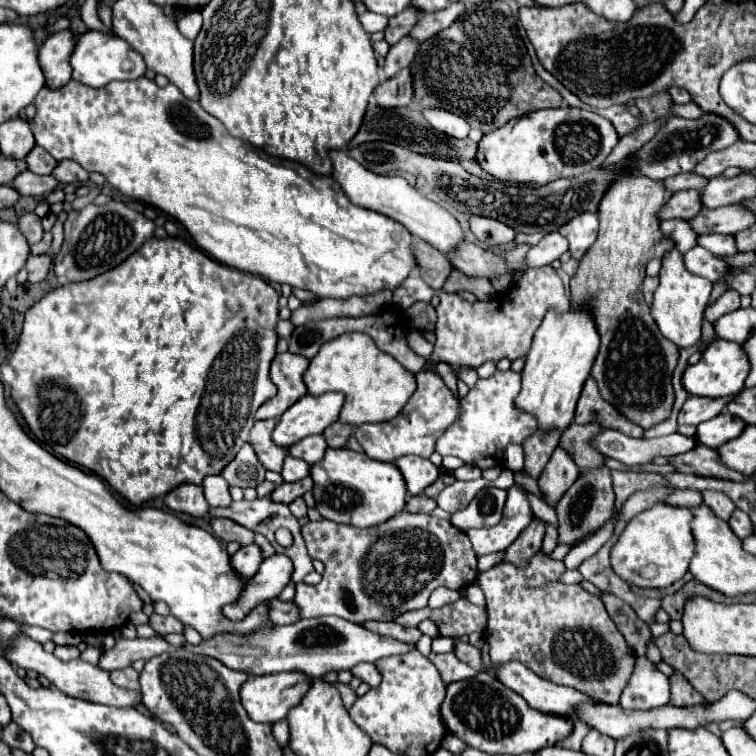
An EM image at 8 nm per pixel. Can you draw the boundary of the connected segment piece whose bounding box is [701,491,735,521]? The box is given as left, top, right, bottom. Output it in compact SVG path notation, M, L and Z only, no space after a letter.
M701 491L701 495L703 495L703 501L715 511L717 517L721 517L723 521L727 521L727 517L731 517L735 505L731 503L731 499L725 493L721 493L721 491Z

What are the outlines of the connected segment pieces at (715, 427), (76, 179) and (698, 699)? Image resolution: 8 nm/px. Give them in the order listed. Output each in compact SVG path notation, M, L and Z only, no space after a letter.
M721 413L721 415L717 415L717 417L705 421L705 423L701 423L697 427L697 441L701 445L719 449L727 441L739 437L743 429L745 429L745 421L743 419L733 417L729 413Z
M61 161L59 169L55 169L55 177L61 179L61 183L87 183L89 173L75 161Z
M675 673L675 675L671 677L671 703L673 703L675 707L707 705L707 701L703 699L703 695L697 693L697 691L689 685L689 681L687 681L683 675L679 675L679 673Z

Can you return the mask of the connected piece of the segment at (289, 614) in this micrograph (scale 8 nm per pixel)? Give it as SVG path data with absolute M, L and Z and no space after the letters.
M279 599L269 601L269 621L277 623L277 625L285 625L285 623L295 623L299 621L299 609L295 607L295 603L283 603Z

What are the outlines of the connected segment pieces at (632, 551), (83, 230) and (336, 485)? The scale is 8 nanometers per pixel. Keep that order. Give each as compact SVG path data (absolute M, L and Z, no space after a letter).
M661 503L635 515L611 547L611 569L635 587L663 589L673 585L687 573L689 561L695 555L691 517L691 511L685 507L669 507Z
M121 201L105 205L87 205L81 211L71 211L65 221L65 241L53 261L53 271L61 285L89 281L131 257L139 247L153 237L155 223L145 215L129 209Z
M327 447L321 463L311 465L315 507L323 519L353 527L375 527L403 511L407 501L405 481L393 463L369 459L365 453Z

